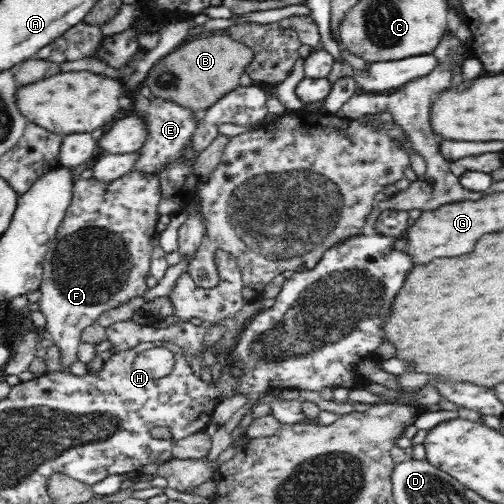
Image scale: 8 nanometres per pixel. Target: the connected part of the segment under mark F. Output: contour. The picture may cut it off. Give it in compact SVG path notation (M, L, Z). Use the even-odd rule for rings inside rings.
M150 171L127 172L111 181L91 177L75 181L72 200L49 252L43 261L42 286L39 311L46 317L46 330L51 334L54 346L59 348L60 371L69 372L78 360L81 332L89 327L102 312L118 306L134 296L143 296L148 289L145 276L150 272L155 250L152 239L158 234L156 224L161 216L158 206L162 202L160 175Z

